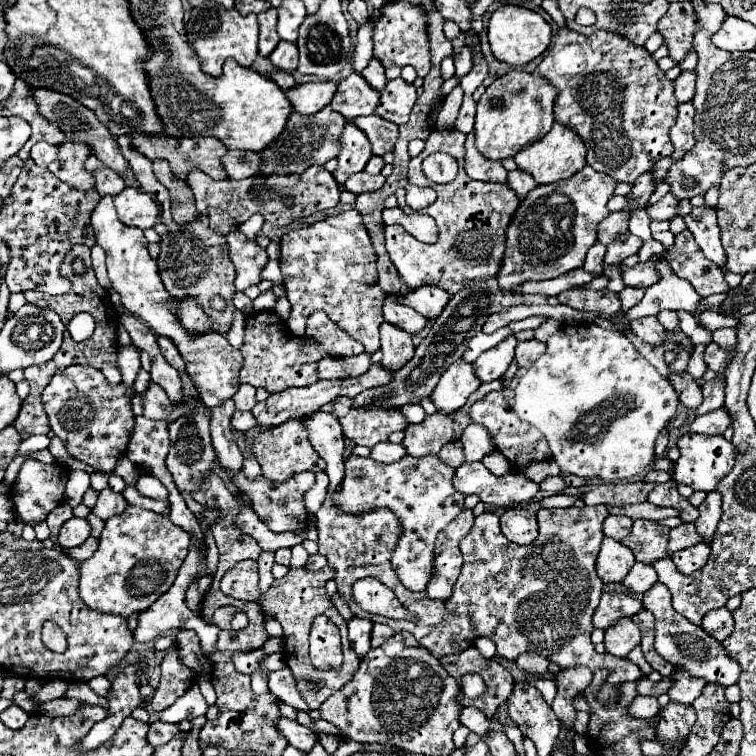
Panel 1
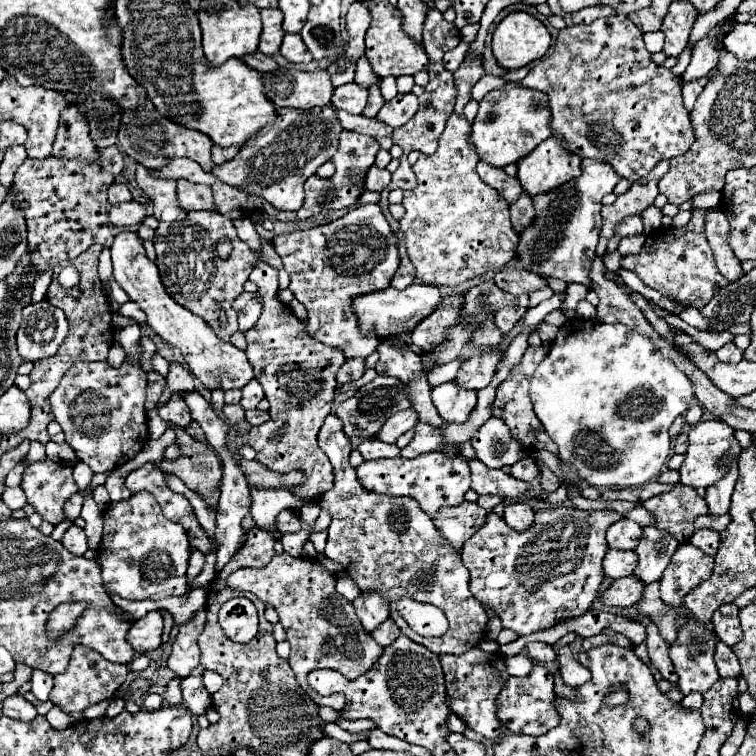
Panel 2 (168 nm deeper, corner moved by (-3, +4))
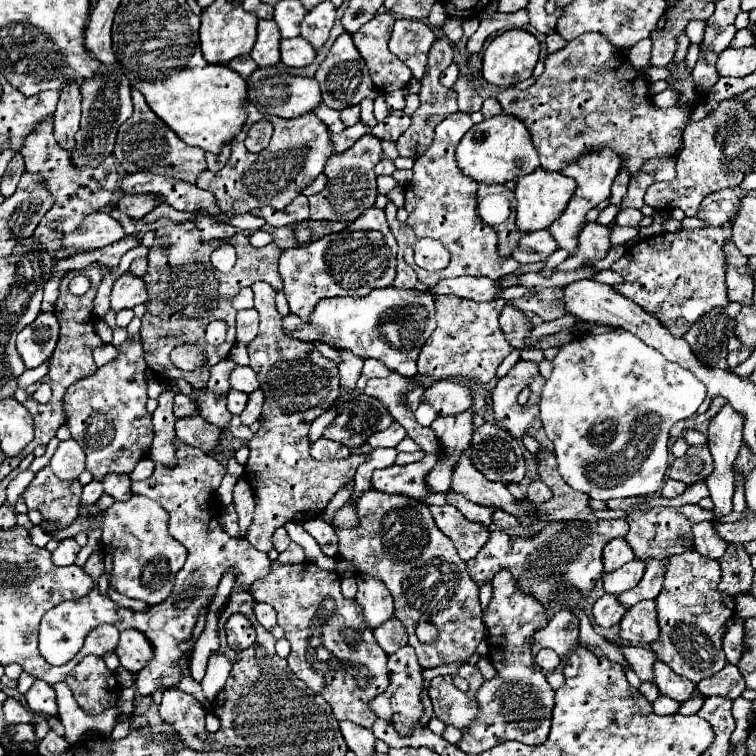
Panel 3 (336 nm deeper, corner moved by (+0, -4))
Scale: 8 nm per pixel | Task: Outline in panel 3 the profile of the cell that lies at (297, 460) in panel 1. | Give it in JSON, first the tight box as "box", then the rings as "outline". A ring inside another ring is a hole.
{"box":[244,281,366,553],"outline":[[[258,281],[252,285],[254,291],[254,307],[260,313],[260,331],[252,343],[248,343],[248,355],[250,355],[250,367],[256,371],[260,389],[264,391],[264,409],[260,419],[260,429],[254,433],[254,437],[248,441],[250,459],[246,463],[244,477],[250,483],[254,497],[256,497],[256,511],[254,521],[246,533],[246,539],[258,549],[268,553],[272,547],[272,533],[282,527],[286,521],[304,523],[308,519],[316,519],[326,509],[332,495],[350,479],[354,479],[356,467],[366,461],[366,455],[350,455],[348,459],[332,461],[316,461],[310,455],[310,439],[308,429],[312,421],[322,415],[338,397],[340,391],[340,377],[336,363],[322,357],[318,349],[314,349],[310,343],[300,343],[300,339],[292,339],[286,331],[282,331],[282,315],[278,313],[274,305],[276,289],[272,289],[268,283]]]}

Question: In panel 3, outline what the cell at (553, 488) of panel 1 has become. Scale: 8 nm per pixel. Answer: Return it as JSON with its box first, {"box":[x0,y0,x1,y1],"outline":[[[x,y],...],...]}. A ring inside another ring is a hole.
{"box":[526,481,552,505],"outline":[[[534,481],[530,487],[528,487],[528,493],[526,493],[526,499],[536,503],[536,505],[542,505],[544,501],[548,501],[552,497],[552,491],[542,483],[542,481]]]}

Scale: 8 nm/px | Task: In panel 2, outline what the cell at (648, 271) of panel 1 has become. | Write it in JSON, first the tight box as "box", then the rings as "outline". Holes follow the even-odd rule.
{"box":[621,209,727,309],"outline":[[[697,209],[685,227],[659,227],[649,233],[639,255],[625,255],[621,267],[635,271],[647,287],[659,291],[663,297],[703,309],[727,285],[727,279],[715,267],[713,251],[705,239],[705,215],[707,209]]]}

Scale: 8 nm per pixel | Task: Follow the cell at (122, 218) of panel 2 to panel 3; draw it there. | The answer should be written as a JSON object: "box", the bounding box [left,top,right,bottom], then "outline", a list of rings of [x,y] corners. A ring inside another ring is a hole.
{"box":[56,211,124,259],"outline":[[[98,211],[98,213],[88,215],[78,231],[64,235],[64,239],[62,239],[64,251],[60,255],[56,255],[56,259],[64,259],[64,257],[70,257],[80,251],[106,247],[114,241],[120,241],[122,237],[124,237],[124,227],[120,227],[120,221],[112,219],[104,211]]]}

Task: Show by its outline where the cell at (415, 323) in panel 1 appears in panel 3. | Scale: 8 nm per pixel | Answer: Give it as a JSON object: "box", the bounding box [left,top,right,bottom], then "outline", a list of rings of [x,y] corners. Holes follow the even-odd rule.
{"box":[418,295,512,383],"outline":[[[456,295],[436,297],[436,321],[438,327],[430,335],[428,343],[418,355],[418,373],[430,375],[434,379],[446,377],[466,377],[470,381],[488,383],[496,377],[496,369],[502,359],[512,351],[512,345],[504,339],[498,327],[498,315],[504,309],[506,299],[496,297],[488,303],[478,303],[472,299],[460,299]]]}

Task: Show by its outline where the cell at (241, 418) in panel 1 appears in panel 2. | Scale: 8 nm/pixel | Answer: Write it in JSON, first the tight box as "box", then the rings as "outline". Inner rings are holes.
{"box":[223,405,245,423],"outline":[[[225,405],[223,407],[223,417],[229,423],[243,423],[245,421],[245,411],[241,405]]]}

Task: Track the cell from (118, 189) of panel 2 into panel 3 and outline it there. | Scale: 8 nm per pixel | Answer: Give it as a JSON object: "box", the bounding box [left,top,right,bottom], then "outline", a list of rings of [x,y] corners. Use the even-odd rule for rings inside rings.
{"box":[118,195,158,219],"outline":[[[124,195],[118,201],[118,211],[126,213],[132,219],[140,219],[146,213],[150,213],[156,205],[158,205],[158,201],[150,195]]]}

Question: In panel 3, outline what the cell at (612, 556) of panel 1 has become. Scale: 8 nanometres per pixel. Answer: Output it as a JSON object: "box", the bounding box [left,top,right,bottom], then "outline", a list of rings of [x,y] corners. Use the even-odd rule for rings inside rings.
{"box":[602,559,644,595],"outline":[[[640,559],[630,561],[630,563],[626,563],[624,567],[612,571],[612,573],[604,573],[604,577],[602,577],[604,589],[608,593],[620,595],[620,593],[636,587],[638,581],[642,579],[642,575],[644,575],[644,563]]]}

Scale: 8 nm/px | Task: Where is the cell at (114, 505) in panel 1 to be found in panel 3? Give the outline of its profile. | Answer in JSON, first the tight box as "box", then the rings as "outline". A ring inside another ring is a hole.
{"box":[102,473,132,501],"outline":[[[116,473],[106,475],[104,481],[102,481],[104,493],[114,497],[114,501],[128,501],[132,497],[130,483],[132,483],[130,475],[116,475]]]}

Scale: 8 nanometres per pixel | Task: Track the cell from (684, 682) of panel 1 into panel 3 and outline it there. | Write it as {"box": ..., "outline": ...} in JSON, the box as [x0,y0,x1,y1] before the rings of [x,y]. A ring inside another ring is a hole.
{"box":[652,549,734,685],"outline":[[[688,549],[682,555],[672,555],[668,559],[666,579],[660,595],[656,597],[660,637],[652,643],[652,651],[674,673],[690,679],[694,685],[718,673],[726,665],[722,651],[722,627],[724,621],[734,615],[734,599],[724,599],[724,595],[716,591],[720,575],[718,561]]]}

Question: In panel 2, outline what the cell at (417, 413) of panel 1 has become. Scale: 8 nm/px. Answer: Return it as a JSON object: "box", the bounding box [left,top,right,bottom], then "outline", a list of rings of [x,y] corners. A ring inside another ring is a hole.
{"box":[377,409,417,443],"outline":[[[411,409],[399,411],[399,413],[395,413],[389,421],[385,421],[385,425],[381,427],[381,435],[377,433],[377,439],[385,441],[385,443],[395,443],[405,431],[413,429],[415,423],[417,423],[415,411],[411,411]]]}

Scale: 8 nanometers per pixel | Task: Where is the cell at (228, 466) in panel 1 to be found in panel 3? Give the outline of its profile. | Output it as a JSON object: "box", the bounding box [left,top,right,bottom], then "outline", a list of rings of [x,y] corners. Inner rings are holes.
{"box":[226,391,248,415],"outline":[[[228,391],[228,397],[226,397],[226,401],[228,401],[228,411],[230,411],[232,415],[240,415],[240,413],[244,411],[244,407],[246,407],[246,399],[248,399],[246,393]]]}

